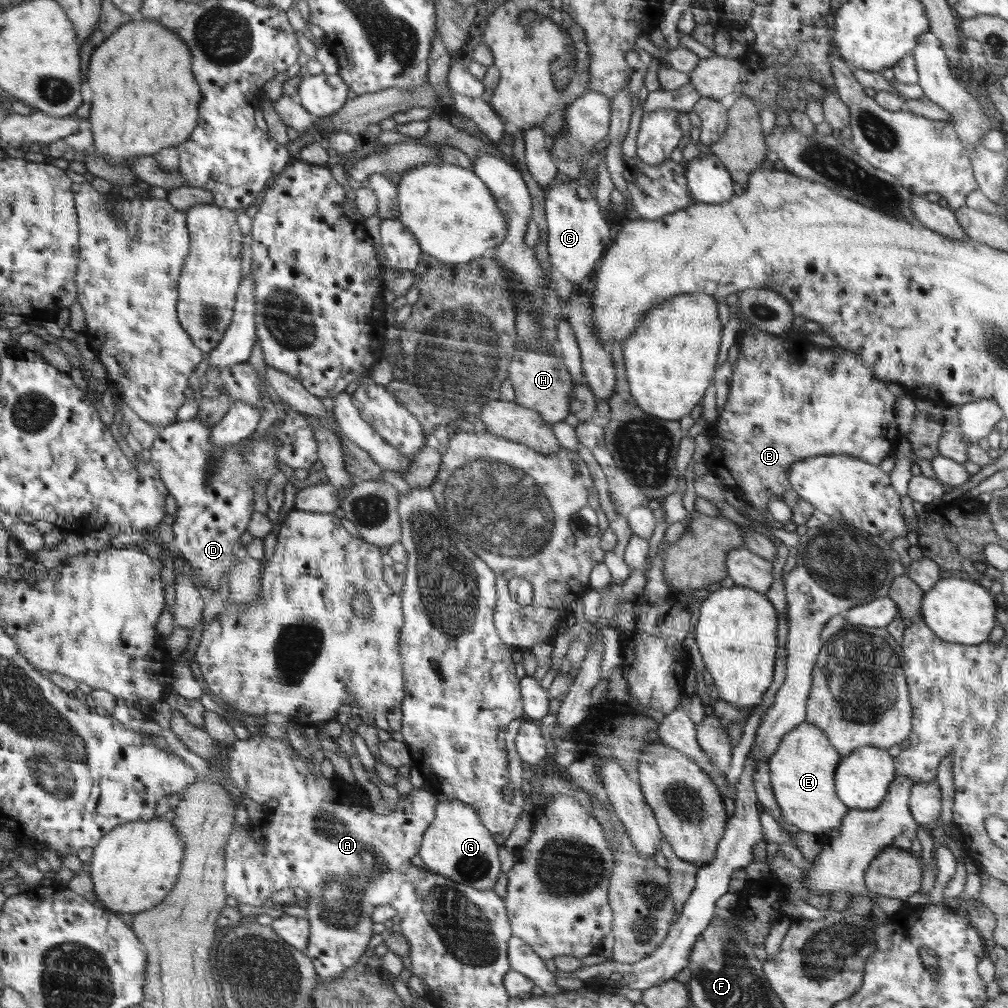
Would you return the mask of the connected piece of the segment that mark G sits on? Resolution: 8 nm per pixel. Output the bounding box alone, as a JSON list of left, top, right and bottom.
[418,802,500,890]

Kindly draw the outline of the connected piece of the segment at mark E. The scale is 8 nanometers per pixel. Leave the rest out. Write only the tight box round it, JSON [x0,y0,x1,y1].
[769,721,850,842]

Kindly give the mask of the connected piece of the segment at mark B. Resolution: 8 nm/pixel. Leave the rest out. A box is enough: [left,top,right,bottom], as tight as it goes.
[707,325,902,519]

